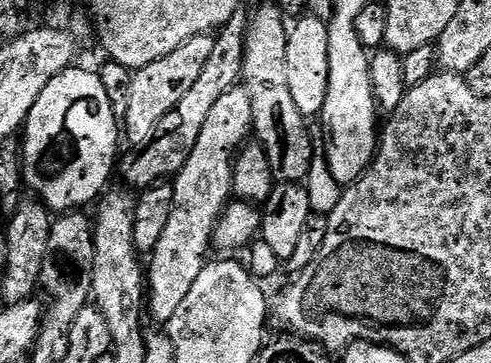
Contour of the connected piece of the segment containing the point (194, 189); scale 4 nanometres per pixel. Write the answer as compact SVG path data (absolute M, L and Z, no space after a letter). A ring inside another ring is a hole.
M235 88L224 92L224 96L212 104L212 110L196 136L186 163L173 179L174 204L170 207L168 222L152 252L154 263L148 266L150 314L162 324L169 323L180 306L180 300L188 296L188 288L196 284L196 276L200 276L202 267L208 261L206 249L211 249L214 227L224 204L232 198L234 161L240 147L247 141L246 133L251 133L253 124L250 95L245 89Z

